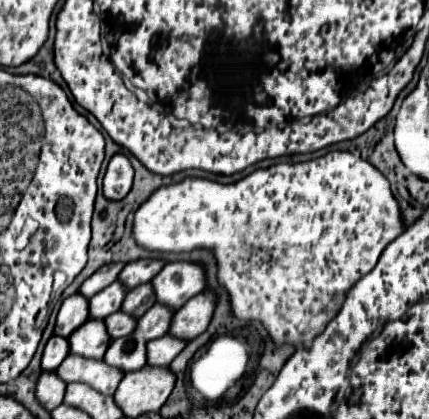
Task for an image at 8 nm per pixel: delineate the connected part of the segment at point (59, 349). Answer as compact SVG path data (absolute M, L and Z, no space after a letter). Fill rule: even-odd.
M50 337L42 355L42 371L56 371L58 365L66 357L66 339L64 337Z

